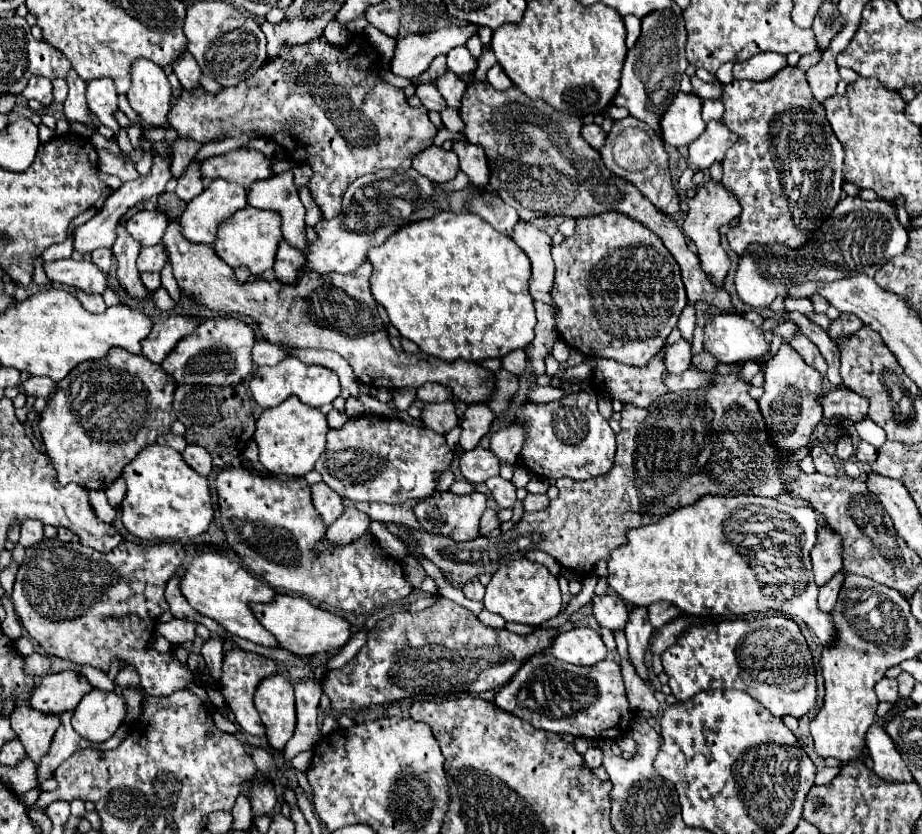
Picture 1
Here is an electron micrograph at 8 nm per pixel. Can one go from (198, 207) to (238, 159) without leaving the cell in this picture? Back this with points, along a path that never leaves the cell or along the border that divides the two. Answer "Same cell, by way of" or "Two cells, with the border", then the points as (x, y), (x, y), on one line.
Two cells, with the border (204, 188), (208, 188), (215, 180), (223, 179), (224, 181), (230, 183), (240, 184), (241, 186), (244, 186), (246, 189), (248, 189)

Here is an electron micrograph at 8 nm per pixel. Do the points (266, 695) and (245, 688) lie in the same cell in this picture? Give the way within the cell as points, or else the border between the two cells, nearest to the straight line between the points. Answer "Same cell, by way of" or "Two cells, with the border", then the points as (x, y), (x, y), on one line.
Two cells, with the border (265, 736), (261, 717), (254, 705), (254, 695), (259, 684), (265, 678), (282, 672)

